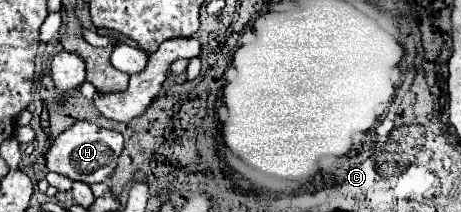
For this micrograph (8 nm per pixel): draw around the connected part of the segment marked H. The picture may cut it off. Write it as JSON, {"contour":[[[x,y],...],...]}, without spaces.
{"contour":[[[78,121],[60,133],[46,151],[46,167],[54,173],[66,175],[72,181],[84,181],[88,185],[102,183],[116,169],[118,157],[124,149],[124,137],[118,131],[102,129],[96,123]]]}

